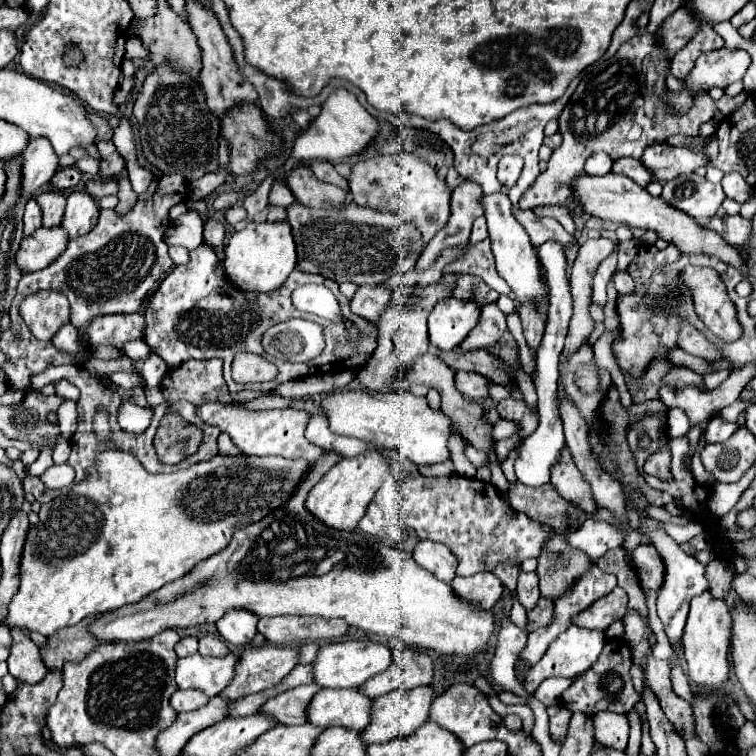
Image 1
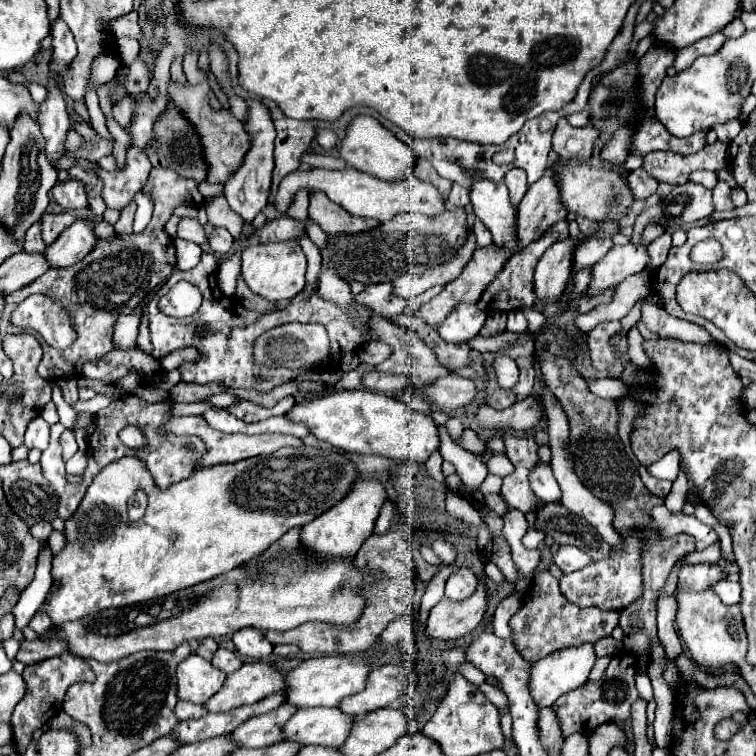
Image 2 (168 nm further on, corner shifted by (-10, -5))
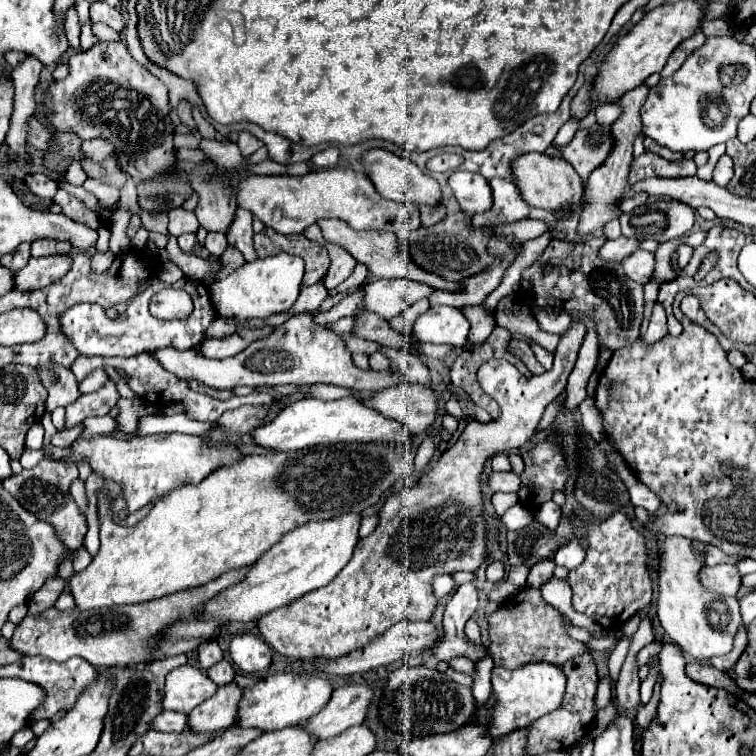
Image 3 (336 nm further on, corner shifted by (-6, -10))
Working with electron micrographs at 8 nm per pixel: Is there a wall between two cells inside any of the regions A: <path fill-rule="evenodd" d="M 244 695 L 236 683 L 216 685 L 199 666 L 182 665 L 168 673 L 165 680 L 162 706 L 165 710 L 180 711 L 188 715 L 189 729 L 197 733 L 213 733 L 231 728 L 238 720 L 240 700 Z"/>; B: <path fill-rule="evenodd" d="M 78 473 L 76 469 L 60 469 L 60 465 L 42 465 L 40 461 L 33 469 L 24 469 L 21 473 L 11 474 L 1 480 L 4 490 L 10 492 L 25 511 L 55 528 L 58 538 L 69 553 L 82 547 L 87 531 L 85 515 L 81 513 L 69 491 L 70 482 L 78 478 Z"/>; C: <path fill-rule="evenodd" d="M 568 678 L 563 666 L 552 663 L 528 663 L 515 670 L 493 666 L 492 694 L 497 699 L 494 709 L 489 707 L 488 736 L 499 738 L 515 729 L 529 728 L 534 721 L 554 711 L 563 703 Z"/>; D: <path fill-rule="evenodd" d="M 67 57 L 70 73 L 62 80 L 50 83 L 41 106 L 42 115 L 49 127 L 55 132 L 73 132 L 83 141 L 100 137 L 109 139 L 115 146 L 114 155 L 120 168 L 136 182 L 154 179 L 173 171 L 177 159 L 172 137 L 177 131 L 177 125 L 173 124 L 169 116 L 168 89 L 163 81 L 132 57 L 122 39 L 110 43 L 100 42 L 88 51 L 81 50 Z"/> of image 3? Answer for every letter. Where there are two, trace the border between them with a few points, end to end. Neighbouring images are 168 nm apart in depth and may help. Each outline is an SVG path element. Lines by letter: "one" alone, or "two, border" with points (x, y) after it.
A: two, border (219, 686), (209, 698), (187, 714)
B: one
C: one
D: one

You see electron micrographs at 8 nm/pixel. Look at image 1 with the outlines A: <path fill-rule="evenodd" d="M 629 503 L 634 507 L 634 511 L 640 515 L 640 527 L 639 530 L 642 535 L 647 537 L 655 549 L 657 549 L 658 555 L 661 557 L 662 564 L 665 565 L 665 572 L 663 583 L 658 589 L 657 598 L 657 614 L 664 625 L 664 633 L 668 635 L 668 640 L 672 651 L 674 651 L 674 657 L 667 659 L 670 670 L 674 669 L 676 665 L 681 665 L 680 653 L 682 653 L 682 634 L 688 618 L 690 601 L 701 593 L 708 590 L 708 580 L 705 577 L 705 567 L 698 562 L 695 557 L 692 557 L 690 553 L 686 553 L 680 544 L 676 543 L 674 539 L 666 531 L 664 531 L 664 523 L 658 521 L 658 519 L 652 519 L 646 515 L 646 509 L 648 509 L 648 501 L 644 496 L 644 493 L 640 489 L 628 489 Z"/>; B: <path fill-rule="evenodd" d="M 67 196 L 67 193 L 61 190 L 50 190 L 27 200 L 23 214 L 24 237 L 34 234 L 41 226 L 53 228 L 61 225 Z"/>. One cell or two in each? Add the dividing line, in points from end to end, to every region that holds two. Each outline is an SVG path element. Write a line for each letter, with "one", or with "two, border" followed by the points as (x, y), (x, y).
A: one
B: two, border (36, 198), (35, 200), (41, 209), (42, 225)

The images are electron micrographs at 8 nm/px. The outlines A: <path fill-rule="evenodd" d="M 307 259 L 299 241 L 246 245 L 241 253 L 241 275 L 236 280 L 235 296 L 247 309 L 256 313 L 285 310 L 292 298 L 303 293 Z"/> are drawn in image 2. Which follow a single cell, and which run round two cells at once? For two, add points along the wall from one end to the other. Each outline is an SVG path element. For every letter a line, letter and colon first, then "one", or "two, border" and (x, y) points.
A: two, border (241, 275), (242, 281), (258, 296), (272, 301), (290, 299)

